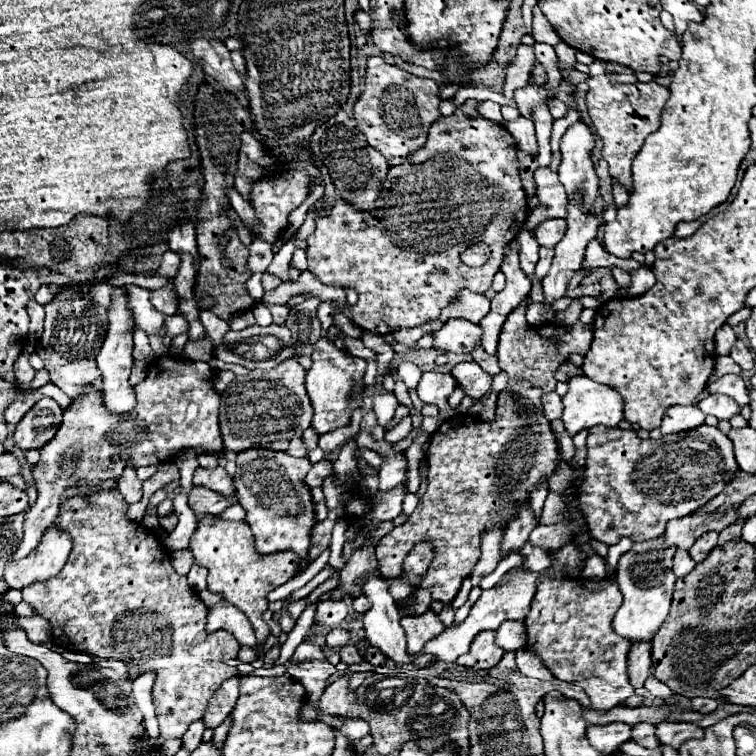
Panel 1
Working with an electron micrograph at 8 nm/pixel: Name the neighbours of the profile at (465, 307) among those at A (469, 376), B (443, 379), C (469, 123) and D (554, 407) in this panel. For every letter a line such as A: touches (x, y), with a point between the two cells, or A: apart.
A: apart
B: apart
C: touches (457, 295)
D: apart

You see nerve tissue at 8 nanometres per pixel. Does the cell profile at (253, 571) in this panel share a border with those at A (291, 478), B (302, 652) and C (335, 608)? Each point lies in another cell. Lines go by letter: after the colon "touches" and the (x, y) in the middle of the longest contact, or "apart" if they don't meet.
A: touches (273, 552)
B: apart
C: apart

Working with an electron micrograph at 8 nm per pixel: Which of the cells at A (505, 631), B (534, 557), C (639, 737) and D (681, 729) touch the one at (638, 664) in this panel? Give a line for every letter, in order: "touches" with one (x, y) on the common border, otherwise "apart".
A: apart
B: apart
C: apart
D: apart

